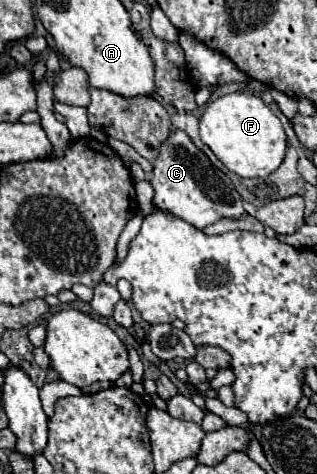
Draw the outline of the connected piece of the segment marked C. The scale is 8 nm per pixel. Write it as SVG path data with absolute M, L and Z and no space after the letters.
M181 130L173 132L173 148L171 142L161 144L161 154L153 164L153 178L149 182L155 188L153 204L165 212L173 212L195 228L205 228L219 222L221 218L239 220L245 216L243 200L233 188L229 176L221 170L217 172L205 154L201 160L201 150Z

